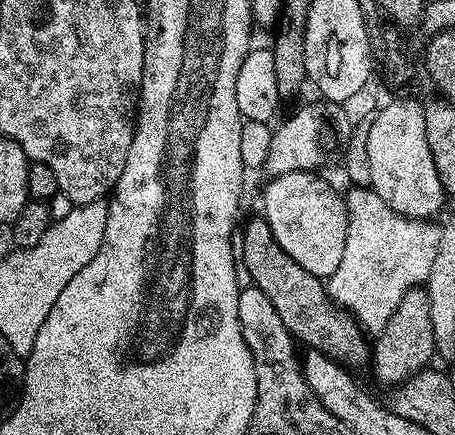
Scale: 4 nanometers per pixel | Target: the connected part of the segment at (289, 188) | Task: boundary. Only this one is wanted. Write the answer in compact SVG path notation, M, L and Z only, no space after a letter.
M287 170L280 178L270 183L262 194L262 206L266 223L274 231L274 237L282 245L282 250L302 268L308 268L317 278L328 280L340 268L344 260L346 241L350 232L350 217L346 214L346 199L330 182L321 178L321 173L308 170Z

